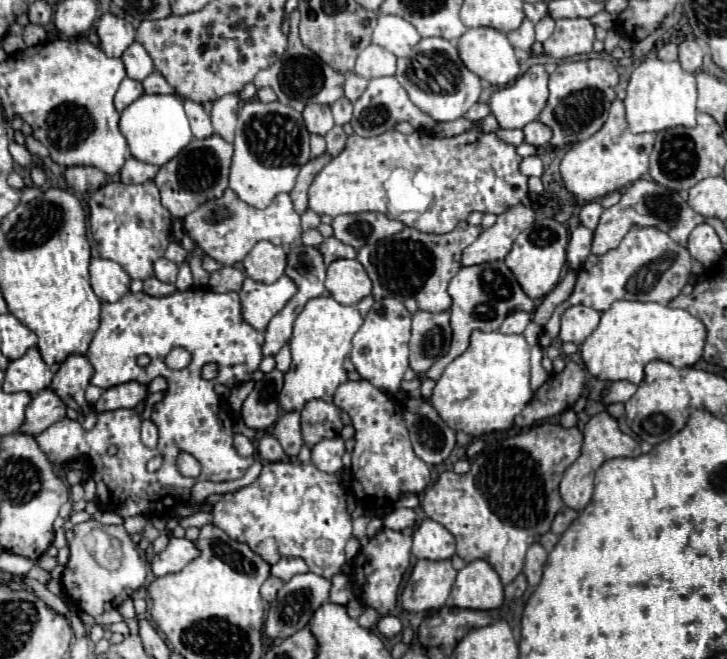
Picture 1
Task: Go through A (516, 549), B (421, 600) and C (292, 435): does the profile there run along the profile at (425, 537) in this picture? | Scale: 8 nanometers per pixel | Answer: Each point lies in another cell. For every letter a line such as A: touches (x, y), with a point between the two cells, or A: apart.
A: touches (445, 529)
B: touches (432, 559)
C: apart

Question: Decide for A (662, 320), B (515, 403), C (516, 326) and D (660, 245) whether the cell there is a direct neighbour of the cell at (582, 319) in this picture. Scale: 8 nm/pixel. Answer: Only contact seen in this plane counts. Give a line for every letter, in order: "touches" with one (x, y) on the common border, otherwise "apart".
A: touches (592, 331)
B: apart
C: apart
D: touches (569, 307)

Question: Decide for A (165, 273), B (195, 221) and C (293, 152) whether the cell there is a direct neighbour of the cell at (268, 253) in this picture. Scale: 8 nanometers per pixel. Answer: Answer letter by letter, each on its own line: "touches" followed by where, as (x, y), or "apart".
A: apart
B: touches (260, 241)
C: apart

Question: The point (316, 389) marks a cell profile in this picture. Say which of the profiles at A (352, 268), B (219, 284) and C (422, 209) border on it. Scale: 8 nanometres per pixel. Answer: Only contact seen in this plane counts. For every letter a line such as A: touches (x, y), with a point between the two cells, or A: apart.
A: touches (339, 302)
B: apart
C: apart

